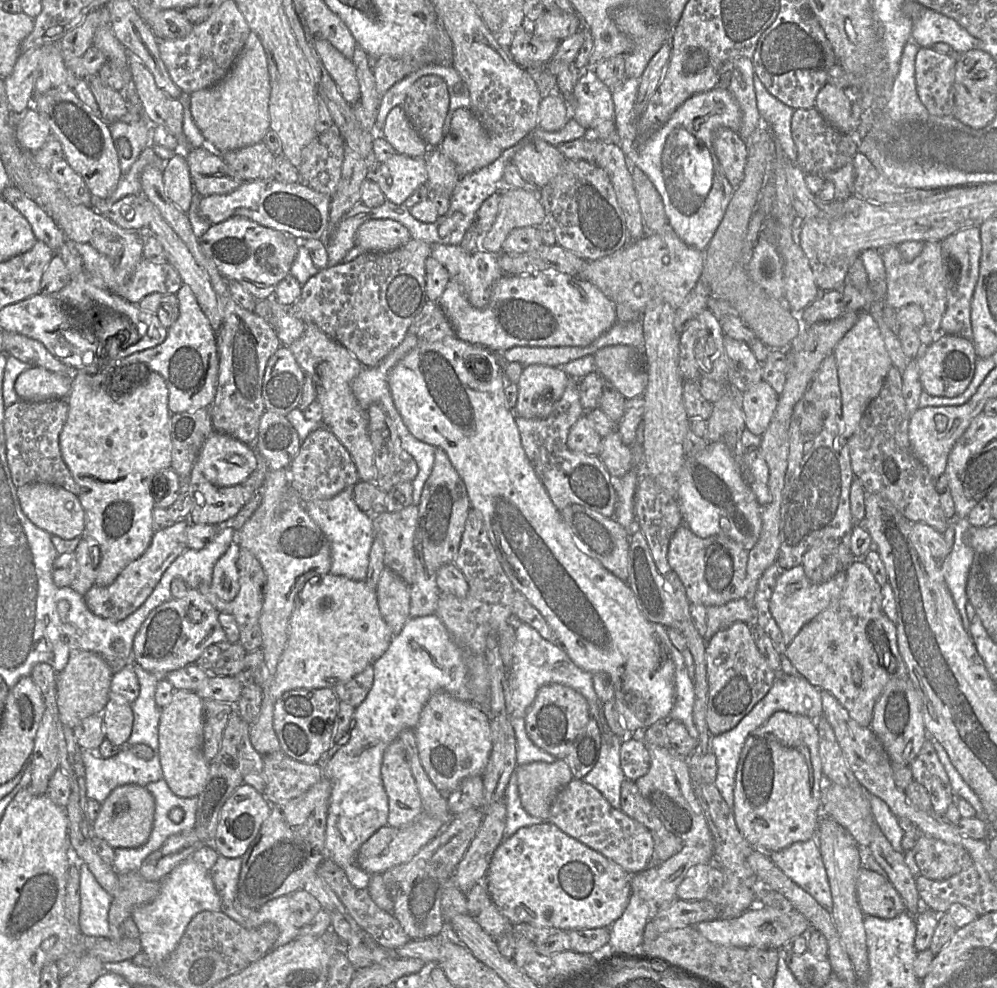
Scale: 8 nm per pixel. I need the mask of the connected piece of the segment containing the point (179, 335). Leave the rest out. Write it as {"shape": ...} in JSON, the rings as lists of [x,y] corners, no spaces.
{"shape":[[[183,283],[175,295],[179,302],[179,316],[168,329],[166,339],[153,348],[126,357],[118,365],[122,367],[132,364],[130,368],[147,365],[150,371],[159,373],[168,388],[168,408],[171,415],[200,408],[210,409],[215,398],[219,370],[216,333],[197,303],[194,293]]]}

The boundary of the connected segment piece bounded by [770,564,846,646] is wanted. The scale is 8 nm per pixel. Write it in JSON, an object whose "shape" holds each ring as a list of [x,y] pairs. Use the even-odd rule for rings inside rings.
{"shape":[[[802,564],[781,572],[771,597],[770,611],[782,632],[784,643],[787,646],[805,624],[829,607],[838,598],[845,581],[846,570],[838,572],[829,581],[822,584],[810,582],[805,575]]]}

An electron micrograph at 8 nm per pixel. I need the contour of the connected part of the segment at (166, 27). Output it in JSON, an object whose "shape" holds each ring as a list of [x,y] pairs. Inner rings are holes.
{"shape":[[[162,10],[149,24],[152,33],[159,40],[184,38],[190,34],[194,26],[181,10]]]}

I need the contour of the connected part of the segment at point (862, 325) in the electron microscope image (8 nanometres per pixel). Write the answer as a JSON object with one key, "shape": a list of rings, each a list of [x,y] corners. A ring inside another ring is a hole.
{"shape":[[[868,310],[860,311],[854,326],[838,342],[833,351],[841,392],[845,438],[857,430],[867,406],[879,395],[892,360],[885,347],[878,323]]]}

